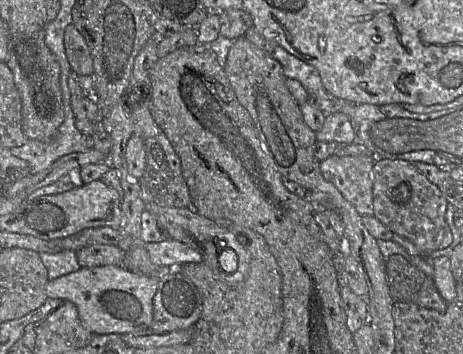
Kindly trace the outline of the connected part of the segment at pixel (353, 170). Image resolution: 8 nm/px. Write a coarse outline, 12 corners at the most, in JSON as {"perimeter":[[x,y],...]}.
{"perimeter":[[372,156],[320,162],[361,216],[374,215]]}

